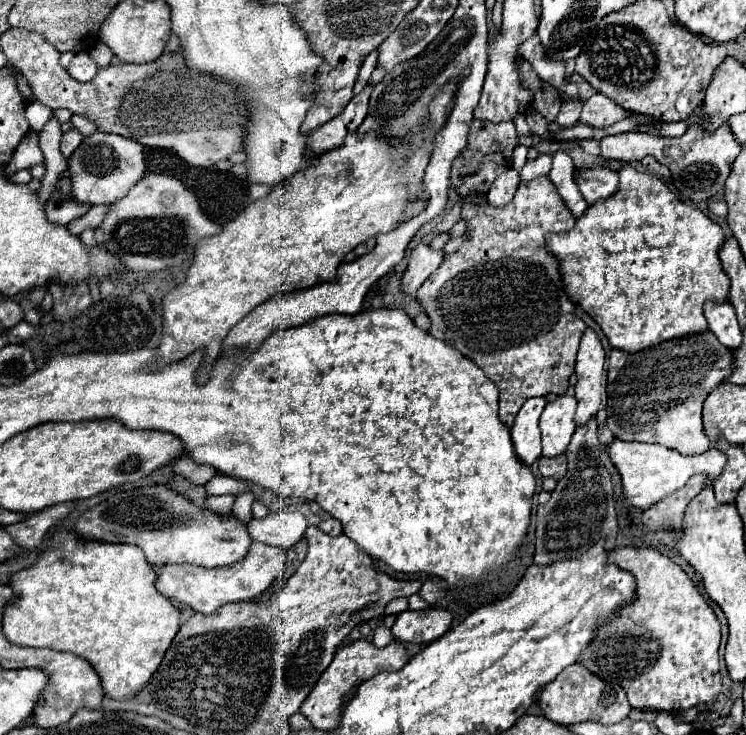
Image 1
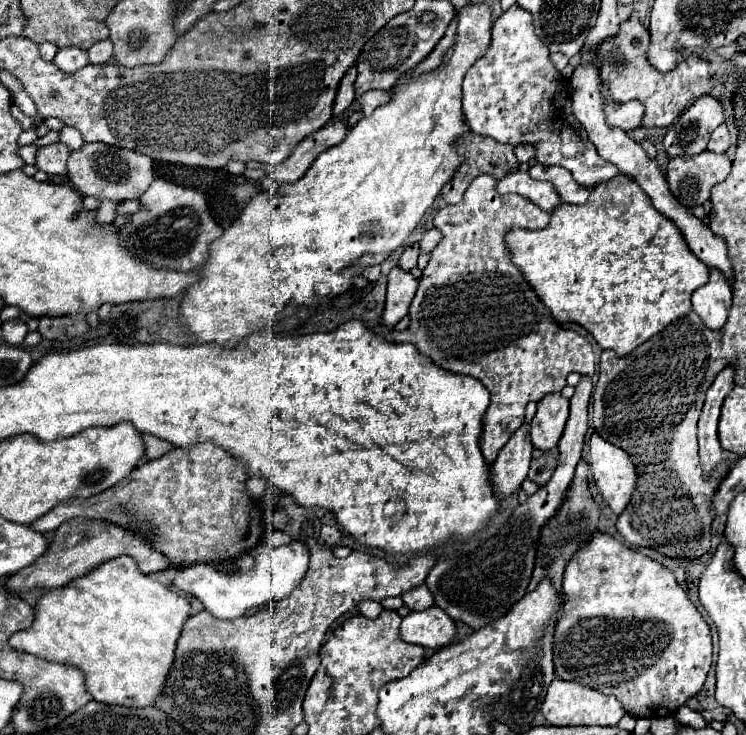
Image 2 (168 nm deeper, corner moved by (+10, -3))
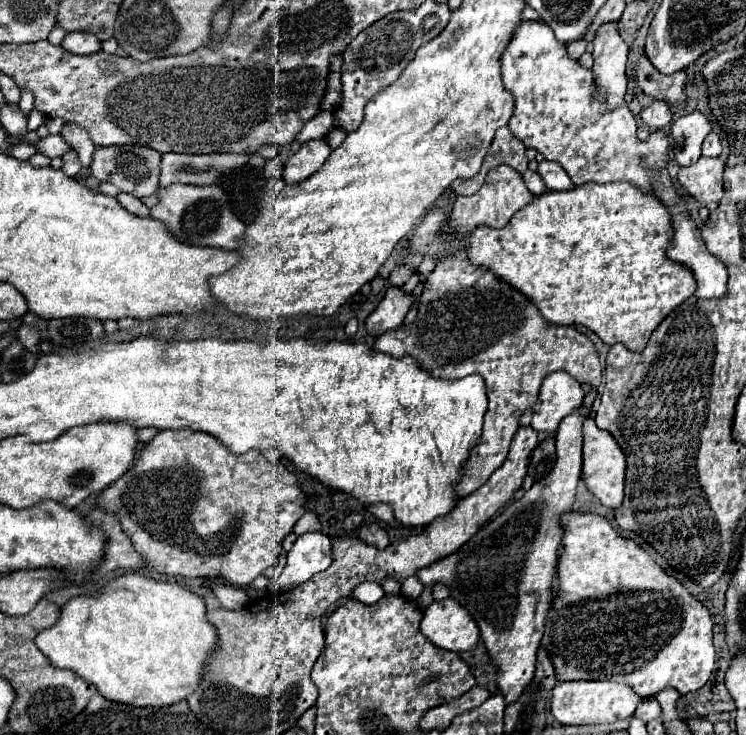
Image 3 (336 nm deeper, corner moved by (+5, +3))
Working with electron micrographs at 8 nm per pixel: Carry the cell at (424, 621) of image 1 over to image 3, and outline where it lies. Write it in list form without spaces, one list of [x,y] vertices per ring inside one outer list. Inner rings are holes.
[[[454,598],[432,602],[424,612],[420,630],[438,648],[452,652],[474,650],[480,640],[474,618],[460,602],[454,602]]]

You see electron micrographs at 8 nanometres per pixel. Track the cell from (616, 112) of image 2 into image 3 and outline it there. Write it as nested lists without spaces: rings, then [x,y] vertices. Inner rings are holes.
[[[656,100],[646,110],[640,112],[640,120],[654,132],[654,130],[664,128],[672,122],[672,108],[666,102]]]

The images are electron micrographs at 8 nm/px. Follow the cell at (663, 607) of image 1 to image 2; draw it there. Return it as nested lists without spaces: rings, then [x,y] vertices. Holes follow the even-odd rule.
[[[595,532],[589,548],[581,548],[569,562],[563,576],[563,592],[569,596],[563,616],[555,626],[555,674],[591,686],[603,694],[613,694],[625,712],[635,718],[669,716],[693,698],[705,684],[711,668],[711,630],[689,596],[677,584],[673,572],[663,564],[627,548],[609,534]]]

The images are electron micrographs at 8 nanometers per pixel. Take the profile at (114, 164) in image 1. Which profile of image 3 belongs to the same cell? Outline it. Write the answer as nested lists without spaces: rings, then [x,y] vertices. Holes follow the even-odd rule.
[[[108,146],[96,148],[94,160],[90,166],[92,176],[100,182],[110,182],[118,186],[122,192],[130,192],[136,198],[152,196],[158,192],[158,176],[160,176],[160,152],[146,146]]]

